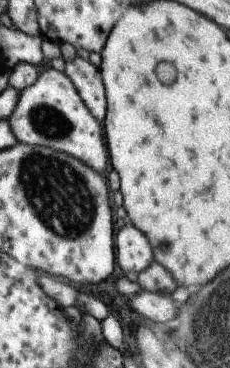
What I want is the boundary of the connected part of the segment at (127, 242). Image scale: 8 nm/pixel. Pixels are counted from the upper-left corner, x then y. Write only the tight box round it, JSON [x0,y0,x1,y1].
[114,223,151,273]

